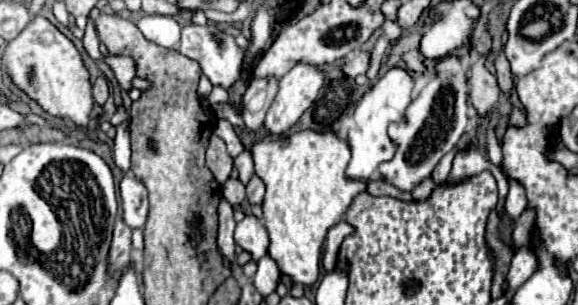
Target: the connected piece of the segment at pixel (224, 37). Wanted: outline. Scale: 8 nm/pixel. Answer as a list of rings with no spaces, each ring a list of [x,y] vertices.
[[[188,24],[188,26],[184,26],[184,28],[182,28],[182,34],[180,34],[178,52],[184,54],[184,56],[190,58],[190,60],[196,60],[196,62],[200,64],[202,72],[210,78],[210,82],[212,82],[214,86],[230,88],[230,86],[240,78],[244,52],[236,46],[234,36],[222,32],[220,28],[216,28],[216,24],[206,24],[206,26]]]

